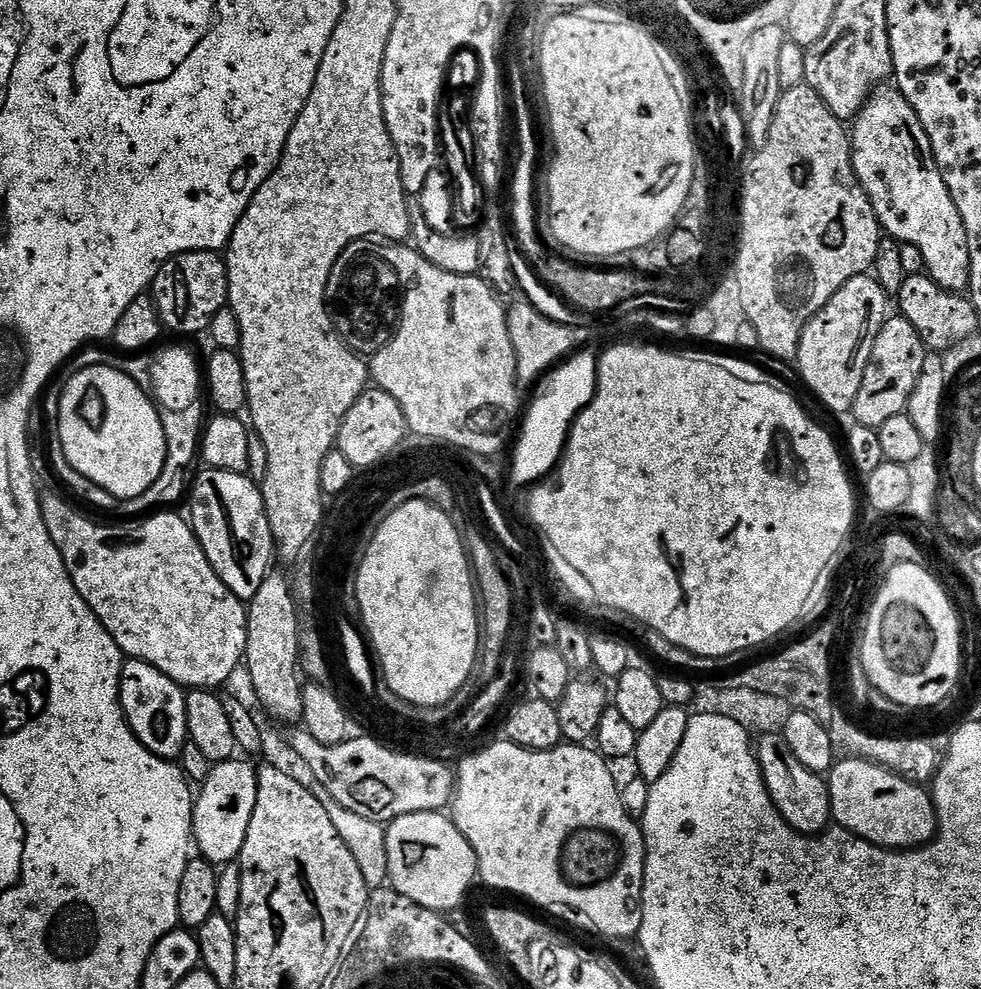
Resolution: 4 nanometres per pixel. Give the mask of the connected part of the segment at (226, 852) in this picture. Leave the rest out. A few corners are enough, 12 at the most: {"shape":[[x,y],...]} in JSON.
{"shape":[[213,763],[192,810],[194,848],[233,863],[246,842],[257,769]]}

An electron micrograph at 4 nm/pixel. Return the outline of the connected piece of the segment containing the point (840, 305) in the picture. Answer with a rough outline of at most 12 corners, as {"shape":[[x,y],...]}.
{"shape":[[875,275],[850,278],[802,330],[795,363],[851,413],[890,315]]}

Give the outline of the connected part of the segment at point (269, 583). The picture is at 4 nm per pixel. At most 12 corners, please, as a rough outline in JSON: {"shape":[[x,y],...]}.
{"shape":[[289,577],[247,601],[248,680],[276,720],[299,721],[298,614]]}

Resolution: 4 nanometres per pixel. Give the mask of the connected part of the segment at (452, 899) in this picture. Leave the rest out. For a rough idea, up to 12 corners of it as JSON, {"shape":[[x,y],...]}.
{"shape":[[445,813],[385,827],[389,885],[420,908],[459,906],[479,868]]}

